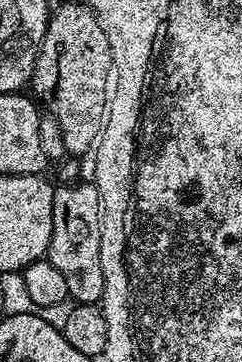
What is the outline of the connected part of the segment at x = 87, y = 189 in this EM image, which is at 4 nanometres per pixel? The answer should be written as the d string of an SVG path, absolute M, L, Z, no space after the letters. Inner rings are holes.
M78 181L61 185L53 192L51 241L47 257L67 280L67 293L74 304L100 304L103 297L103 261L101 260L101 198L96 182Z

